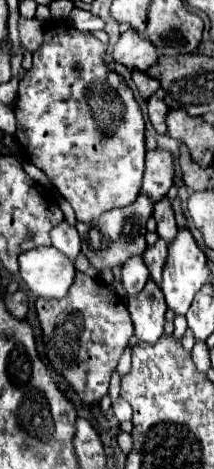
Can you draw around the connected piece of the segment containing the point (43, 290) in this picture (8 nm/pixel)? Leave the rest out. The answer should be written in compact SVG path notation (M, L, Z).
M36 247L18 257L20 281L30 295L62 299L74 279L74 263L54 247Z

